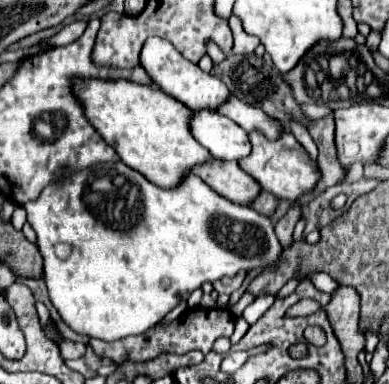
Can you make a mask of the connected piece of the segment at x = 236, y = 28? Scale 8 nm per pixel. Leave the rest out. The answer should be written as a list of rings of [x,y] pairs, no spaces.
[[[232,16],[232,18],[228,20],[228,24],[230,24],[232,36],[234,36],[234,48],[232,48],[232,52],[234,52],[234,54],[254,52],[254,50],[256,50],[256,46],[260,44],[260,40],[258,40],[256,36],[246,34],[246,32],[242,30],[242,24],[240,24],[240,20],[238,20],[236,16]]]

